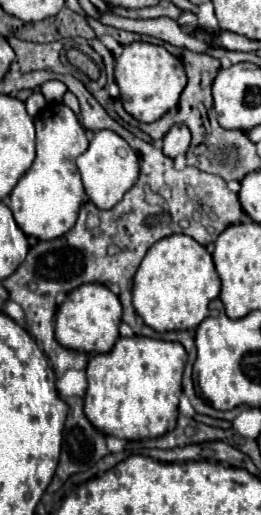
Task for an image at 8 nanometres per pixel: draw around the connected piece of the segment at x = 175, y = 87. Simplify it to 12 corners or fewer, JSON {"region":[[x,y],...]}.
{"region":[[124,46],[116,84],[124,110],[156,122],[186,88],[164,46]]}

